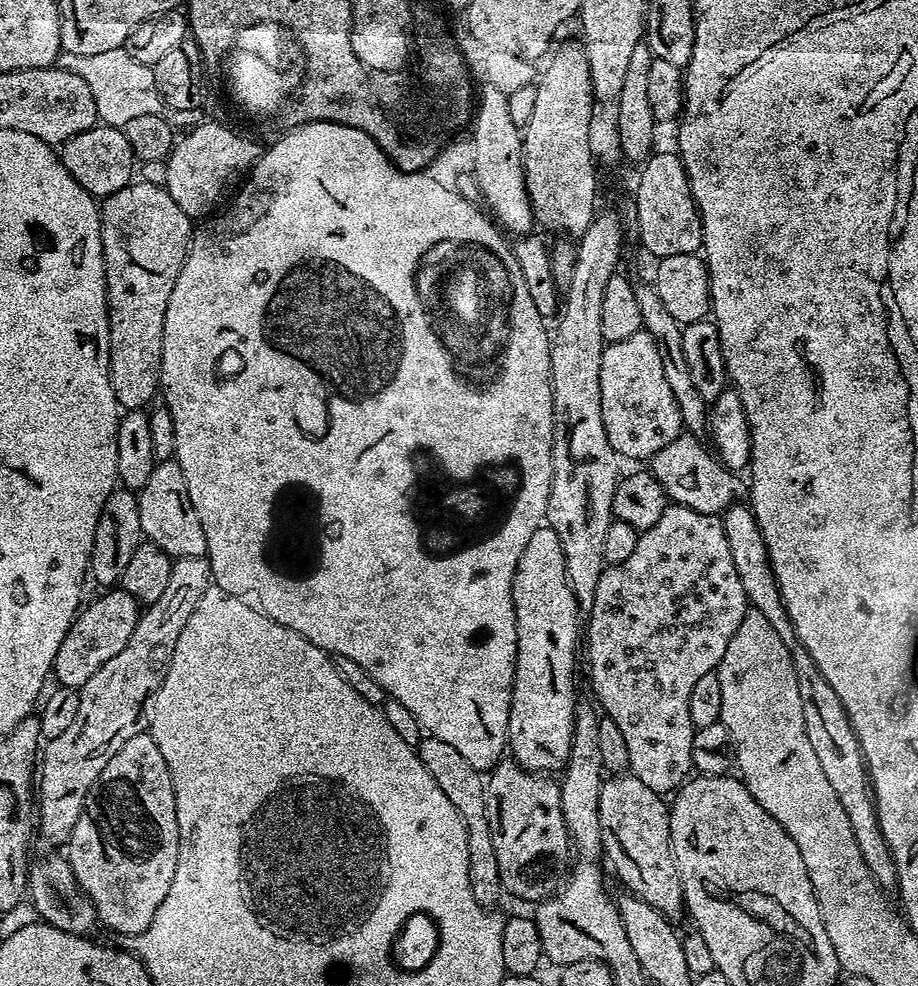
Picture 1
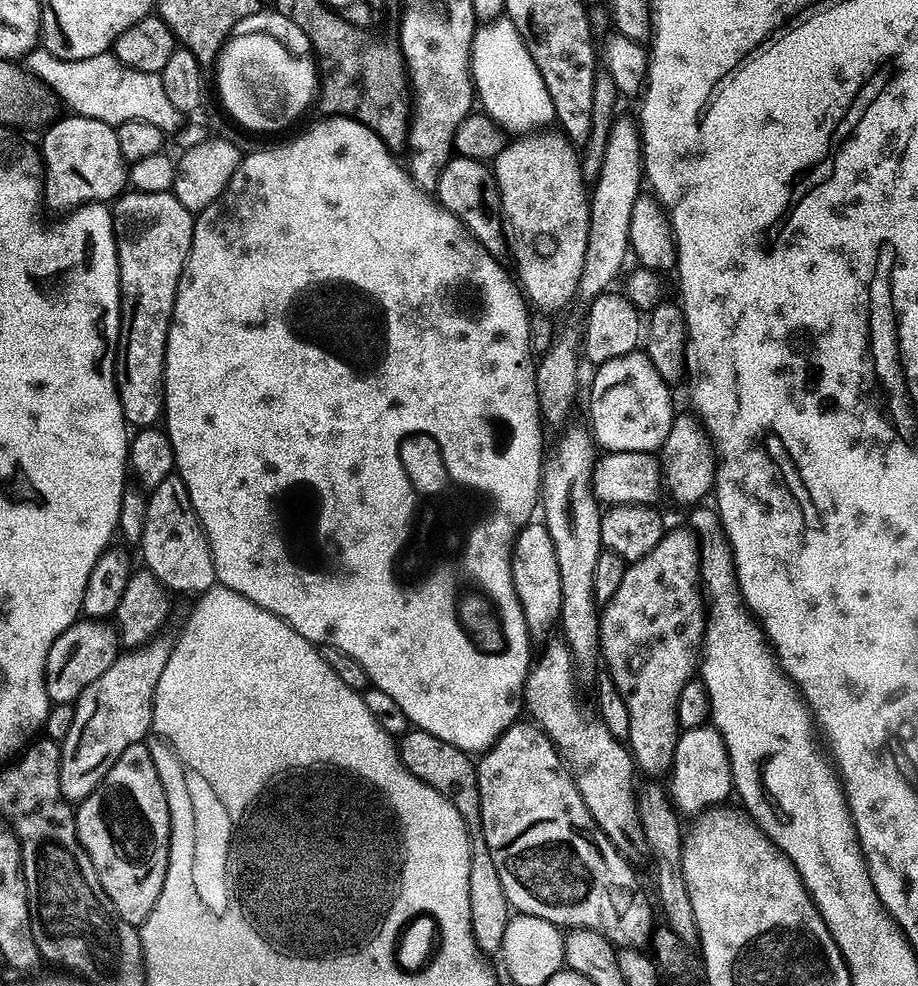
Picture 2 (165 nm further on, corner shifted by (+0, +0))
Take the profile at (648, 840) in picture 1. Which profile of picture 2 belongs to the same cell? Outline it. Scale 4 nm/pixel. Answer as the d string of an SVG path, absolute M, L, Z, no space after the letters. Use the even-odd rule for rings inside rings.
M563 639L552 640L544 648L544 653L535 657L528 673L528 681L524 683L524 708L533 721L552 739L556 751L560 753L560 759L564 761L568 771L572 774L572 780L576 784L578 794L582 794L582 802L586 802L586 810L598 822L602 831L614 842L621 842L629 836L630 839L639 841L640 819L636 809L636 792L634 779L632 780L632 768L634 761L631 751L621 741L606 730L606 726L600 721L595 707L584 705L580 692L576 689L577 665L571 649Z

